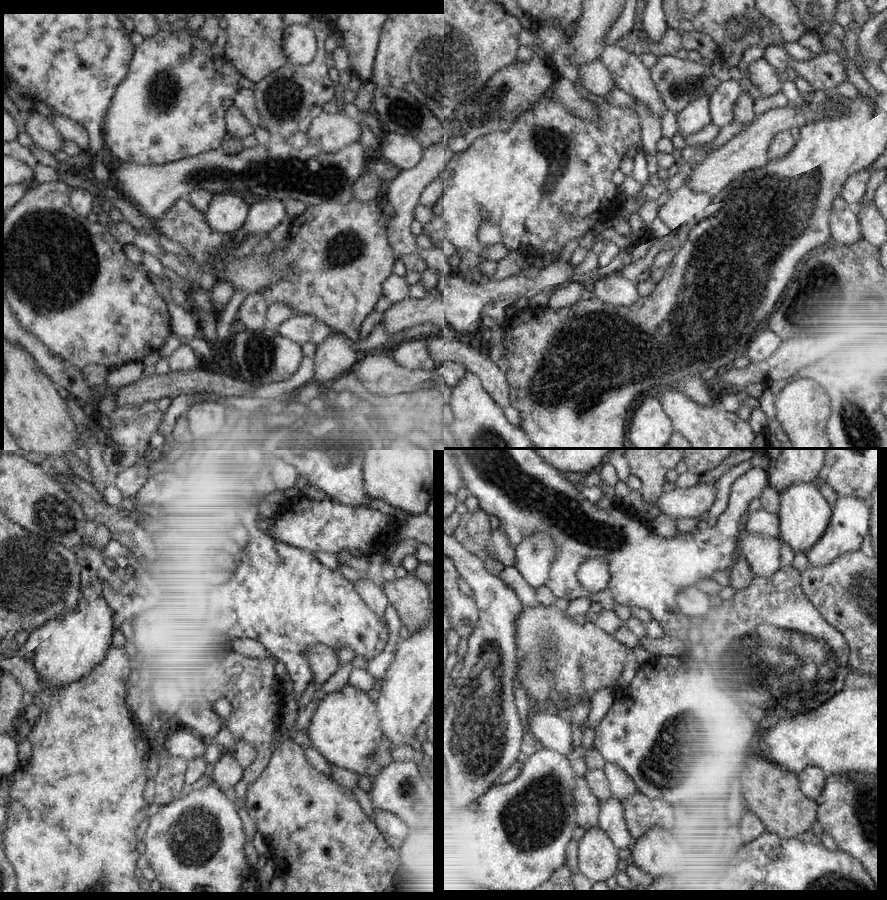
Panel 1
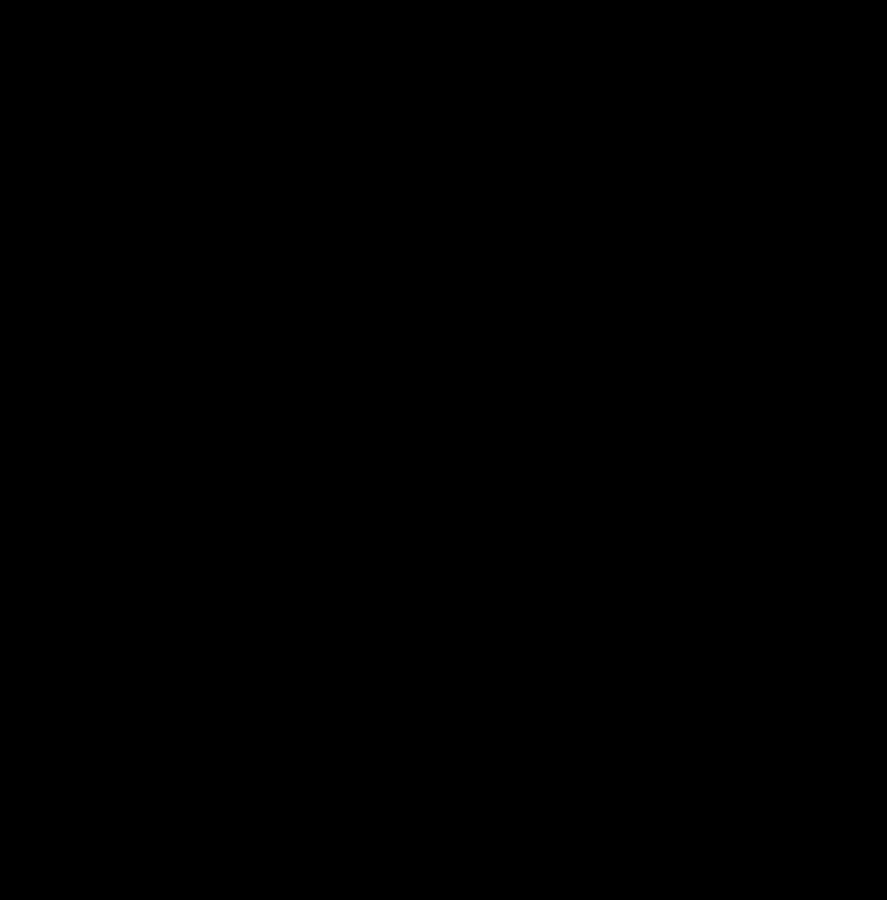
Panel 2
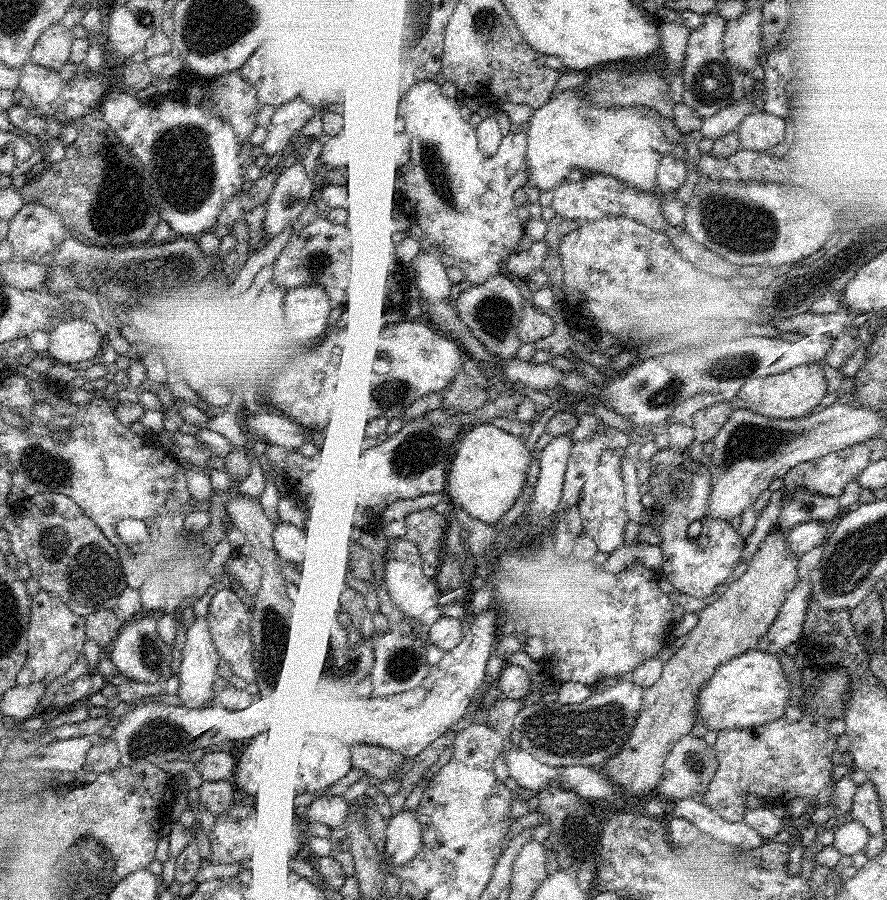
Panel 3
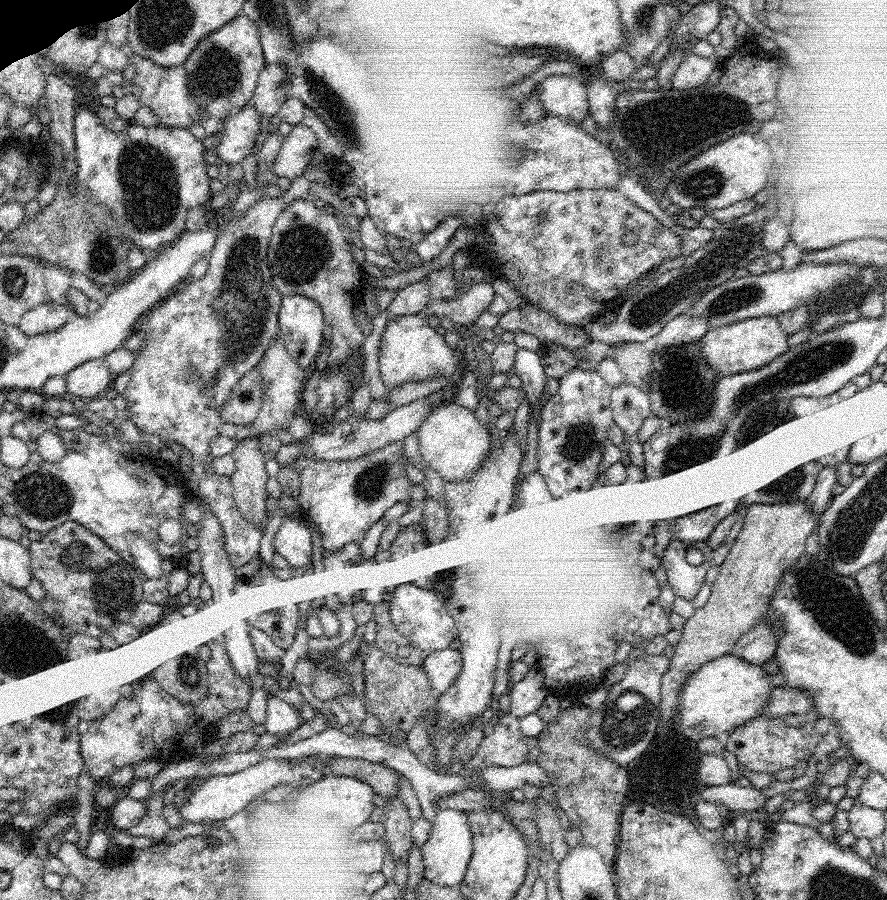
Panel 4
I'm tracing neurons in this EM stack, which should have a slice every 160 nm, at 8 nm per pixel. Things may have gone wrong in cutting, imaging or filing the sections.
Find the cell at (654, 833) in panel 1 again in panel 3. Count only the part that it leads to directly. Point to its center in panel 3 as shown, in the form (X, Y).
(743, 47)

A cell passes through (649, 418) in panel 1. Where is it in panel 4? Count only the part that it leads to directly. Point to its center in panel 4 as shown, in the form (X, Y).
(301, 326)

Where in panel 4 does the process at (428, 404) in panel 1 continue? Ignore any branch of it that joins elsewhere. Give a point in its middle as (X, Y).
(409, 546)

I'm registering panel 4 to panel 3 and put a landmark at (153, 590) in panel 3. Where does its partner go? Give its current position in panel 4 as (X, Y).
(182, 610)

